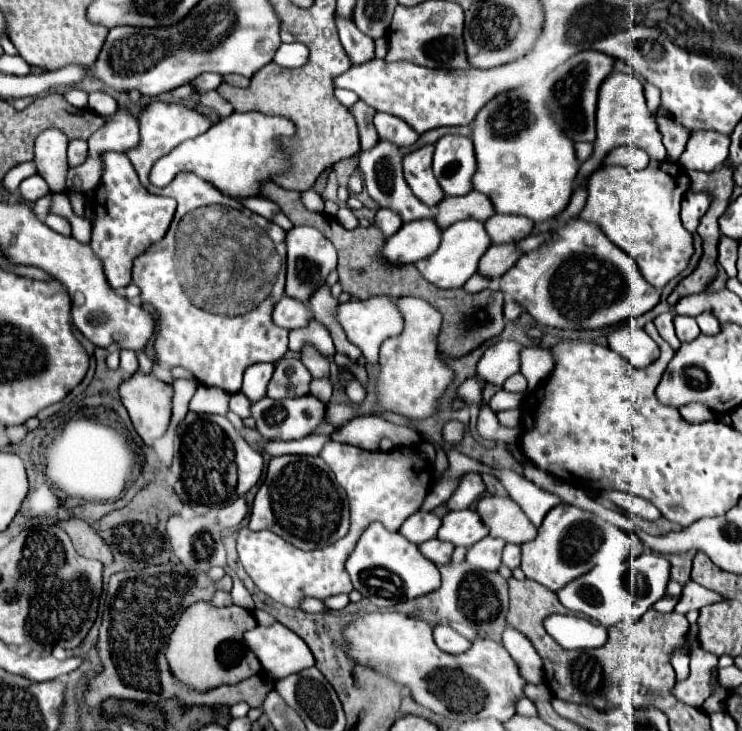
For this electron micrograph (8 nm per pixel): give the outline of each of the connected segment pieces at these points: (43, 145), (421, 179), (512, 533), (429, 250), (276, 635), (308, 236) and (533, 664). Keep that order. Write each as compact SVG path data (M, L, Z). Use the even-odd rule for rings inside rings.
M49 128L41 132L39 138L35 140L37 172L47 180L53 192L63 192L67 188L65 186L65 178L69 170L67 146L69 146L69 138L57 128Z
M427 144L405 156L403 170L405 180L409 182L413 194L427 206L437 206L443 200L443 190L441 186L437 186L437 178L433 178L431 162L433 162L433 144Z
M481 498L477 502L477 512L489 526L489 536L503 538L513 544L525 544L537 536L537 528L511 498Z
M433 218L413 220L385 242L383 256L391 264L415 264L433 254L439 242L441 230Z
M273 624L269 628L257 626L245 634L245 642L249 648L253 648L257 652L257 658L261 660L265 672L271 674L275 680L281 680L289 674L295 674L295 672L301 672L305 668L315 666L315 658L313 658L309 646L295 632L285 628L283 624Z
M297 226L287 232L287 286L285 294L307 302L311 294L325 284L325 278L331 270L337 268L337 250L335 246L313 226Z
M507 626L507 630L503 632L503 646L517 662L523 678L529 684L541 684L545 680L542 659L527 636L517 632L513 626Z

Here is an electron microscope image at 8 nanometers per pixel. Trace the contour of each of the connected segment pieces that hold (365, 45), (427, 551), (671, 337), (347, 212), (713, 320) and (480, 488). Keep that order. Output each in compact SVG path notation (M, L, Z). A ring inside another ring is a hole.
M337 16L337 28L341 46L345 48L351 66L359 66L361 62L369 62L375 58L375 42L363 32L359 32L351 20L343 20Z
M437 538L423 542L419 548L421 548L421 552L423 552L429 560L433 560L437 566L449 564L449 562L451 562L451 554L453 554L453 550L455 550L455 546L453 546L451 542L441 542L441 540L437 540Z
M665 312L661 316L657 316L653 322L661 334L663 340L667 340L671 344L673 350L677 350L681 346L681 342L675 338L675 330L673 330L673 318L675 318L675 312Z
M341 206L341 208L339 208L337 220L339 220L345 228L357 228L357 226L359 226L357 216L355 216L355 214L351 212L351 208L347 208L347 206Z
M713 312L699 314L697 324L699 324L701 332L705 332L705 334L717 334L717 330L719 330L719 320L717 320L717 316Z
M469 472L461 480L459 488L455 490L455 494L447 500L447 506L449 506L449 510L469 508L471 504L475 504L481 498L483 492L485 492L485 484L483 484L481 476L475 474L475 472Z

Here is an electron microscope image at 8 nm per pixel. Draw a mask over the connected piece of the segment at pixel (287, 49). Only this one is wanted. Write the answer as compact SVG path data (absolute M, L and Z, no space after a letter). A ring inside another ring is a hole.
M281 44L273 62L283 68L299 68L309 60L309 50L305 44Z

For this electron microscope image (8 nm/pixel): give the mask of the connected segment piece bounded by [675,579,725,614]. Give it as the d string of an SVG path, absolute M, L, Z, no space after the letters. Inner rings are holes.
M691 579L691 582L687 582L685 588L683 588L683 592L681 592L681 600L675 606L675 612L687 614L693 608L703 608L707 604L715 604L715 602L721 602L721 600L725 600L725 598L719 592L707 590L703 586L695 584Z

